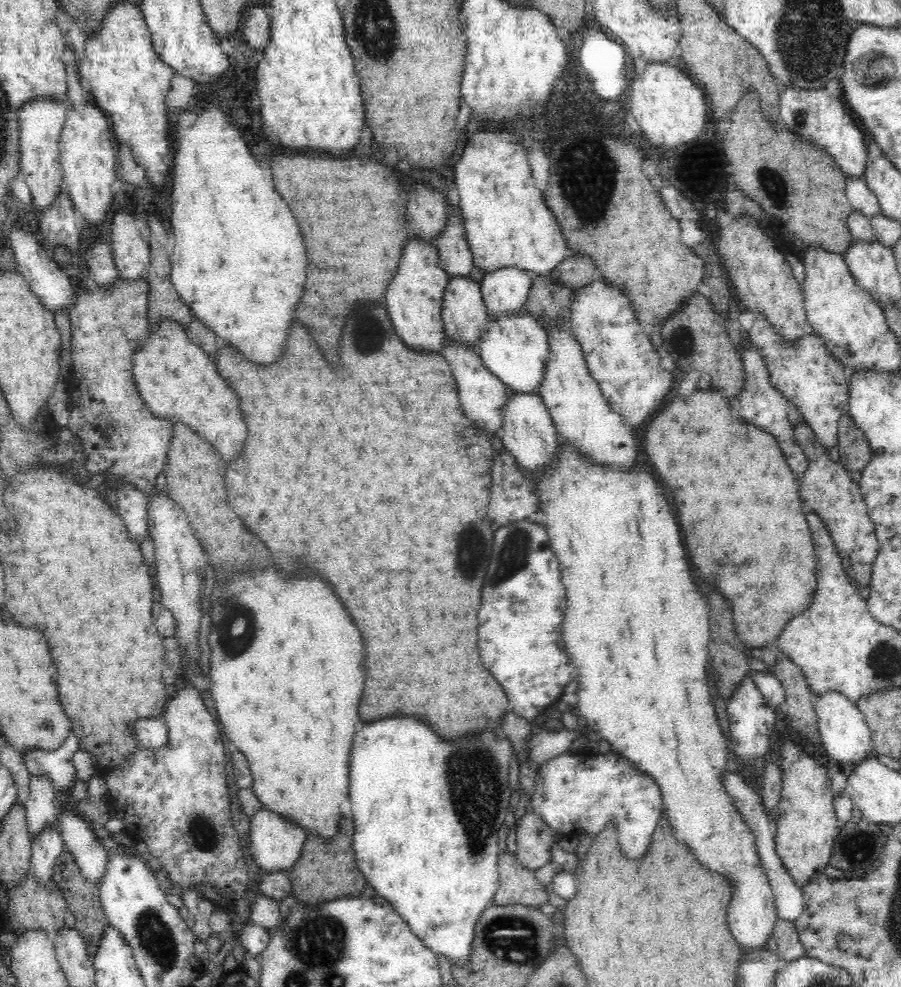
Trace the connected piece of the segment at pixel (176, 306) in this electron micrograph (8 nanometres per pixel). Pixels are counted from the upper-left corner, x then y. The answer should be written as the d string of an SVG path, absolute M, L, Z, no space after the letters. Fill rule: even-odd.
M148 214L148 216L144 216L144 218L148 223L148 228L150 228L149 265L146 278L149 284L147 312L149 327L155 327L164 317L170 317L170 319L178 321L178 323L185 328L186 323L191 319L192 313L171 281L171 262L166 253L166 241L168 240L169 233L166 232L163 221L160 220L158 216Z

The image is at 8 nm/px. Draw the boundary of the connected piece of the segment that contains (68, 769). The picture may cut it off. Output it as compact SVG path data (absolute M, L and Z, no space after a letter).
M70 731L65 741L56 749L47 751L40 747L30 747L21 752L23 762L30 774L46 773L52 781L54 788L62 795L70 792L76 778L76 768L70 764L70 757L82 748L84 735Z

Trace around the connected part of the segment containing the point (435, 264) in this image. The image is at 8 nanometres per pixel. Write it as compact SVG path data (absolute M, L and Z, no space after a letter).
M408 236L396 274L386 288L386 308L396 326L398 336L412 348L420 352L441 353L444 348L446 330L442 324L441 308L444 289L449 281L449 274L440 264L440 255L434 242L415 236Z

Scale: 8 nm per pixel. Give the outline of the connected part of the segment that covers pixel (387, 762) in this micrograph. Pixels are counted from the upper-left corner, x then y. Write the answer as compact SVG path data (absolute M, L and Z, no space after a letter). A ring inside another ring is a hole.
M408 714L366 722L352 740L348 782L356 864L364 879L394 905L424 944L452 962L468 960L476 921L498 890L498 830L510 812L508 774L513 746L494 730L446 740L426 720Z

